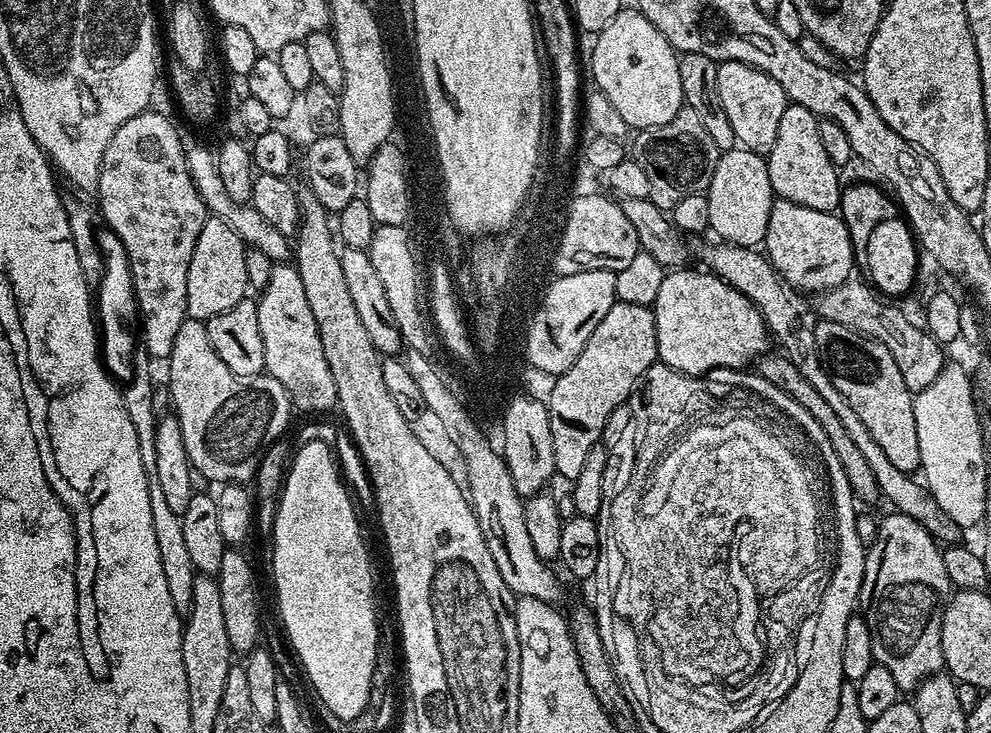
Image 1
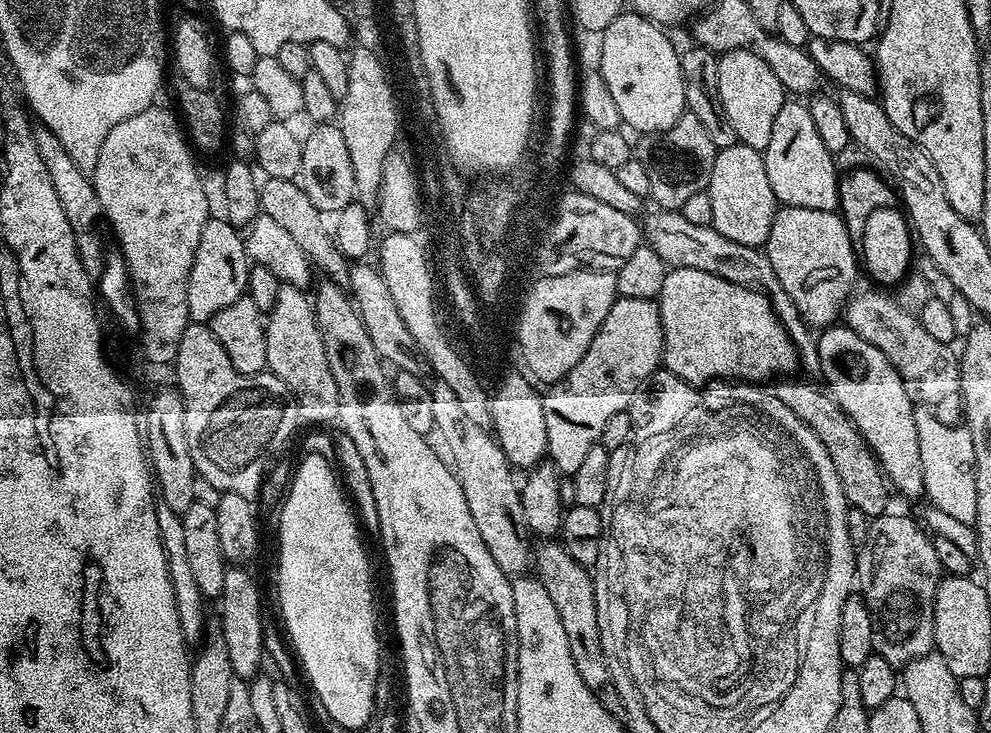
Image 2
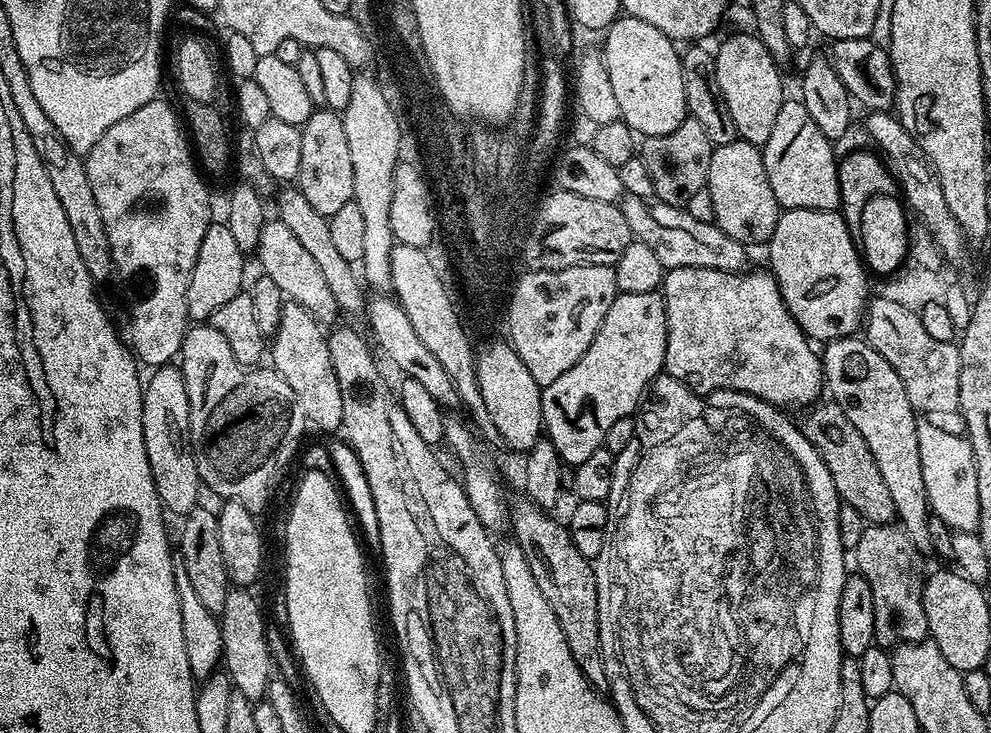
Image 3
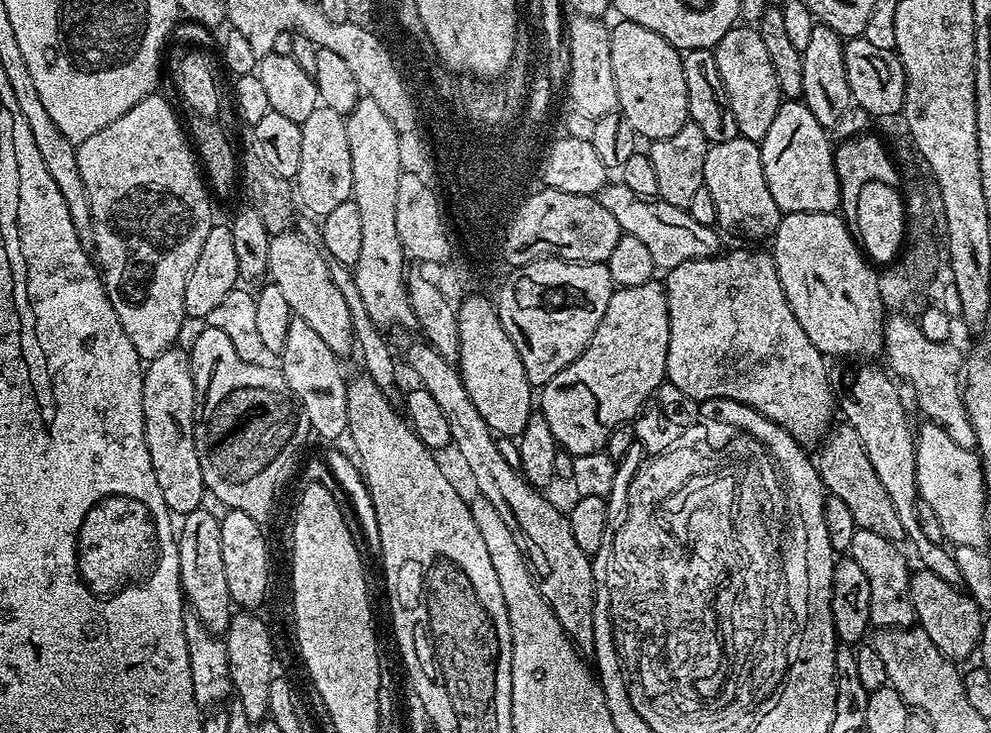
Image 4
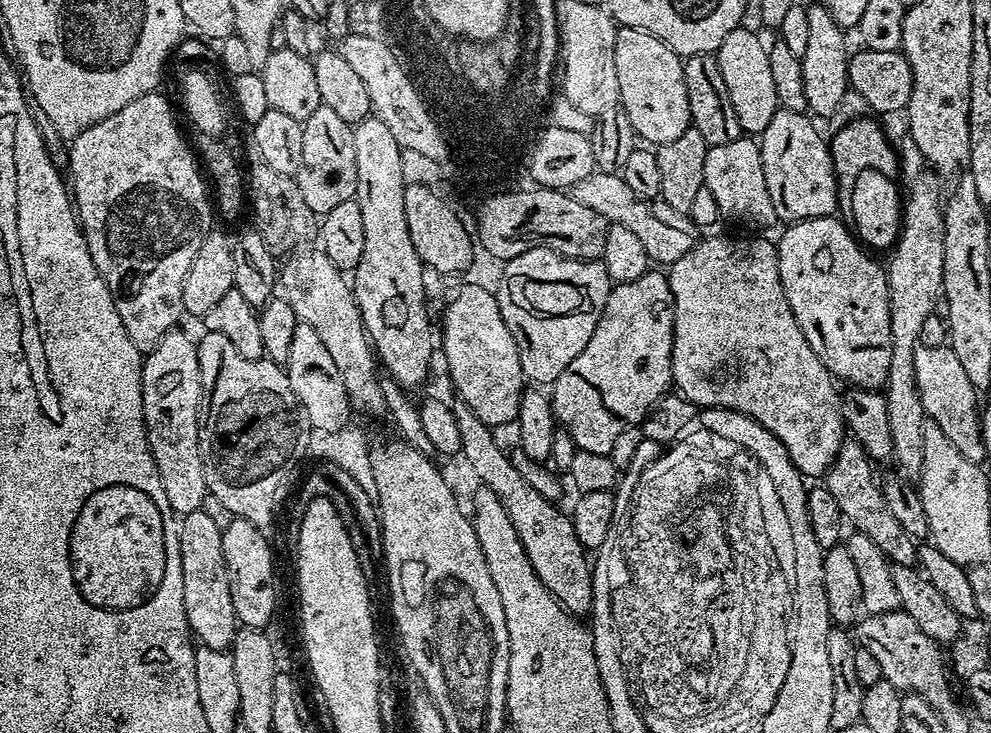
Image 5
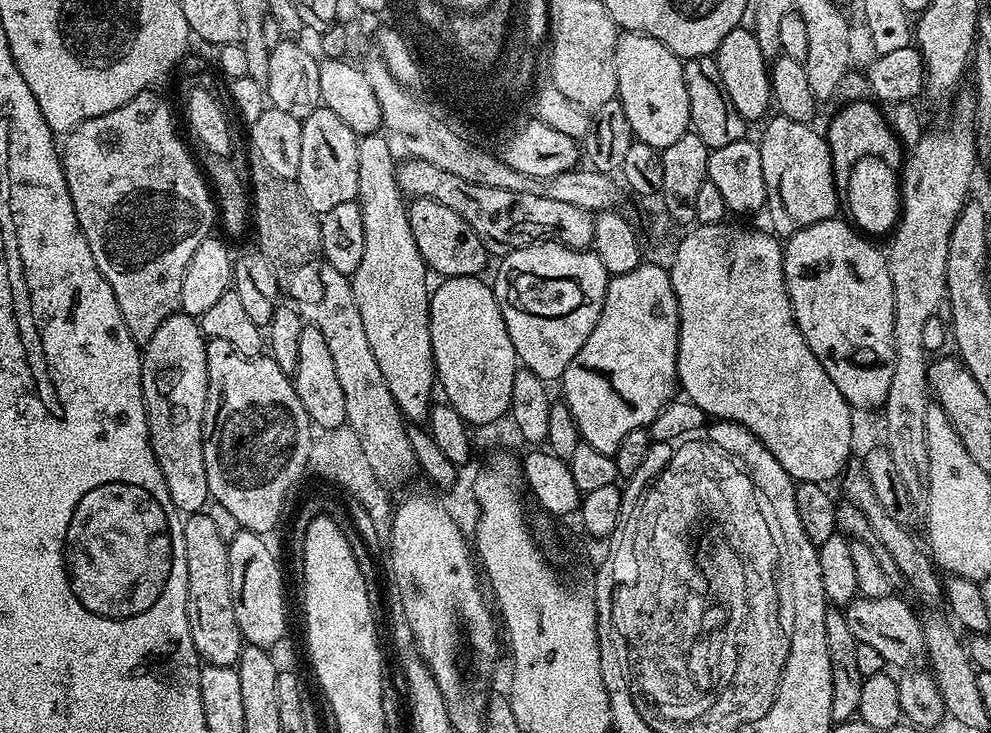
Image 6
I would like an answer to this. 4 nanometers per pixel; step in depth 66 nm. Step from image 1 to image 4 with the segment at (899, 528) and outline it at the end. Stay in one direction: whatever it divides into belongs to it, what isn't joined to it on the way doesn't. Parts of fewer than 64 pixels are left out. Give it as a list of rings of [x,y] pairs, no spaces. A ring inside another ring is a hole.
[[[857,528],[850,555],[870,581],[870,614],[872,624],[881,628],[911,628],[916,624],[914,602],[910,598],[912,572],[908,568],[908,560],[899,552],[897,545],[891,540],[882,538],[882,534],[874,534],[874,530]]]

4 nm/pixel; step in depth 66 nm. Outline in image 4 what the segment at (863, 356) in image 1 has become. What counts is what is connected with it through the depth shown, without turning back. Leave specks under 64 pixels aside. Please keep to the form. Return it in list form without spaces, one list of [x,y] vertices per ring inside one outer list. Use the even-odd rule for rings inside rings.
[[[872,362],[861,364],[864,364],[861,368],[856,368],[853,372],[846,373],[841,384],[839,381],[839,411],[841,413],[844,411],[843,419],[850,426],[854,426],[854,430],[858,430],[858,438],[862,438],[862,442],[866,446],[866,454],[870,458],[870,463],[873,464],[875,472],[878,473],[882,486],[886,486],[886,494],[890,494],[890,502],[894,502],[894,510],[898,510],[898,518],[902,521],[905,537],[909,541],[912,539],[912,544],[916,547],[916,556],[920,559],[919,563],[926,570],[938,574],[938,578],[944,579],[945,582],[959,585],[960,571],[958,570],[958,562],[954,562],[952,552],[949,549],[944,549],[945,545],[943,543],[935,544],[930,542],[930,538],[926,538],[922,534],[916,490],[916,438],[914,428],[908,425],[908,412],[904,409],[904,400],[900,397],[899,390],[896,389],[897,381],[887,371],[884,373],[882,369],[875,368]]]

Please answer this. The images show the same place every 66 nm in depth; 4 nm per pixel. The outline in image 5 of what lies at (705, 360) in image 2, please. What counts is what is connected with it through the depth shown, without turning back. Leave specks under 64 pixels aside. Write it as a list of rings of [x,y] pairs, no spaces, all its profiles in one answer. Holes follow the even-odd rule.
[[[708,234],[705,238],[697,239],[696,245],[686,254],[682,254],[682,258],[678,258],[678,262],[674,262],[667,269],[666,275],[668,285],[674,294],[674,336],[672,337],[672,383],[678,389],[679,395],[685,396],[690,403],[695,404],[697,409],[702,408],[725,408],[726,410],[738,410],[738,414],[746,414],[750,418],[754,418],[754,422],[762,422],[762,426],[766,426],[766,430],[770,430],[770,434],[774,434],[774,438],[778,438],[778,442],[782,442],[782,446],[786,446],[786,454],[790,454],[790,458],[794,462],[794,466],[800,471],[801,476],[811,478],[811,476],[823,477],[828,471],[828,467],[834,462],[834,458],[838,454],[838,450],[844,445],[846,439],[846,425],[844,423],[844,410],[842,407],[842,392],[838,387],[837,381],[831,372],[826,370],[826,366],[822,366],[822,362],[818,358],[818,354],[814,354],[814,350],[810,350],[810,342],[806,342],[806,334],[802,334],[802,330],[798,326],[798,322],[794,318],[794,314],[790,310],[790,302],[786,302],[786,294],[782,286],[782,278],[778,270],[778,254],[776,253],[777,245],[772,244],[768,240],[763,240],[760,234],[752,234],[749,240],[735,240],[732,236],[712,236],[716,234]]]

